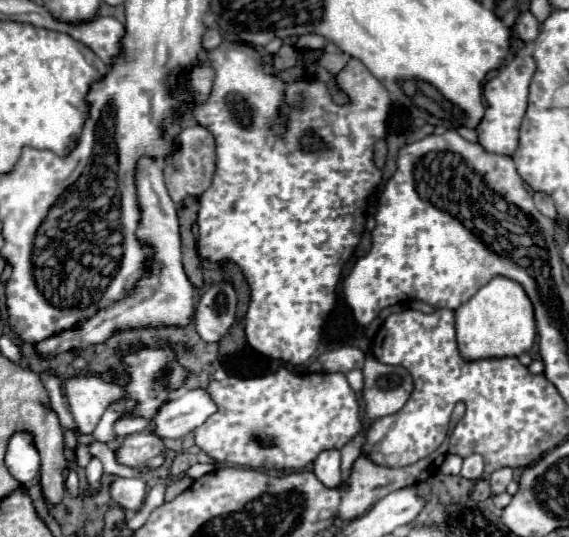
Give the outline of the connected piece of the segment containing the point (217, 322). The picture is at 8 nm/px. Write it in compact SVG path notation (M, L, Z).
M216 283L204 291L196 305L196 331L208 341L220 341L236 319L236 291L230 283Z

